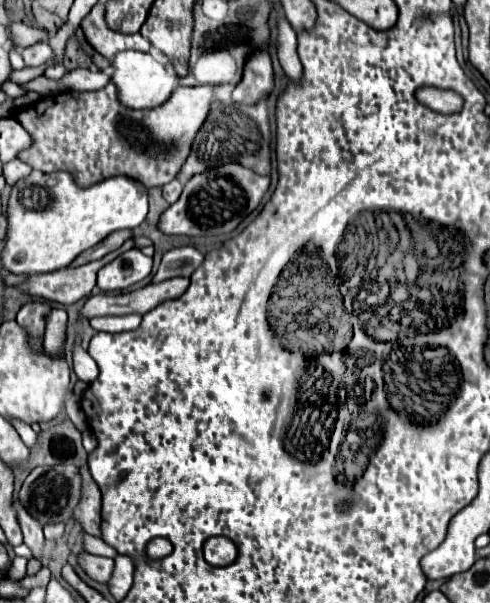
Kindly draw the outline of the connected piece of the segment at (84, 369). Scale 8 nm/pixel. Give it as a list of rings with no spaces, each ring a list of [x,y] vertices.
[[[77,336],[75,348],[73,349],[73,371],[75,375],[85,381],[91,383],[97,379],[99,371],[97,371],[97,363],[89,357],[89,353],[81,347],[81,337]]]

